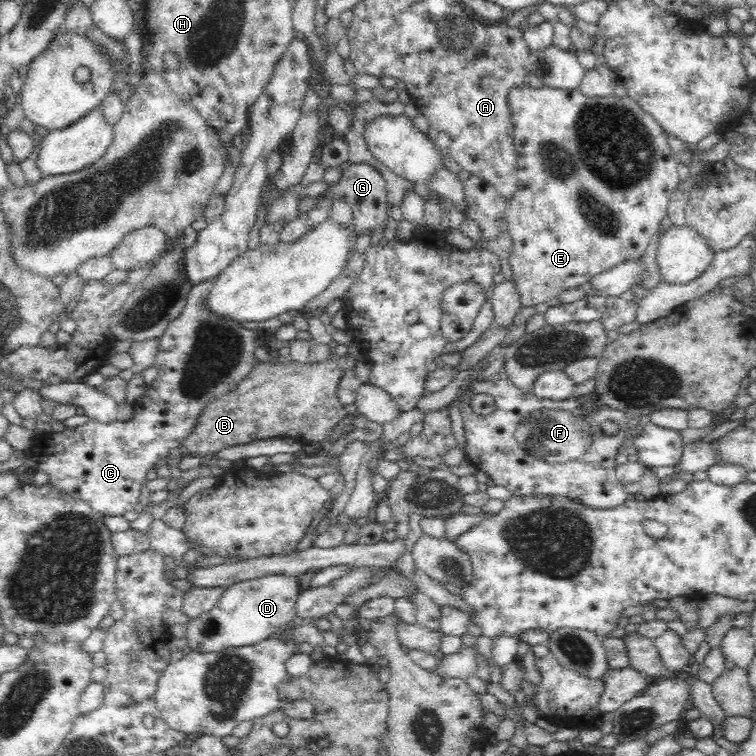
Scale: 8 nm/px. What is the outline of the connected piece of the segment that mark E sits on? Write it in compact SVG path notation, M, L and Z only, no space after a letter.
M528 84L512 86L506 94L506 105L510 115L510 130L513 136L513 153L517 160L517 190L512 200L507 202L507 231L512 239L512 251L508 264L512 267L512 278L516 291L520 295L522 306L536 306L542 302L558 297L563 291L575 289L586 284L590 278L604 273L624 262L638 262L646 252L649 241L659 231L659 225L666 215L668 202L672 193L679 186L678 161L673 158L674 152L668 145L665 131L660 124L644 113L634 101L616 94L605 97L589 97L579 89L555 89L544 85L543 88L532 88Z

